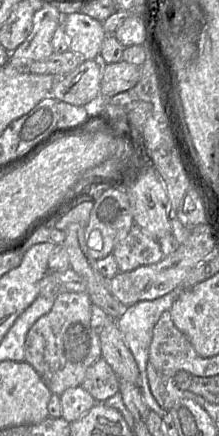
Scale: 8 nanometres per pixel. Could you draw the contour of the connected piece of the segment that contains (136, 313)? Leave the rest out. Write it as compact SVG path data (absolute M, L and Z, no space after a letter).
M175 289L172 292L158 298L149 301L140 301L131 306L125 308L123 314L116 320L116 325L120 330L126 345L128 346L134 360L137 364L139 371L139 388L145 404L150 411L154 411L161 418L168 412L162 409L155 398L153 397L146 373L147 361L149 357L149 347L152 340L152 334L154 326L156 325L159 317L165 311L169 311L173 303L177 300L182 293L182 289Z

